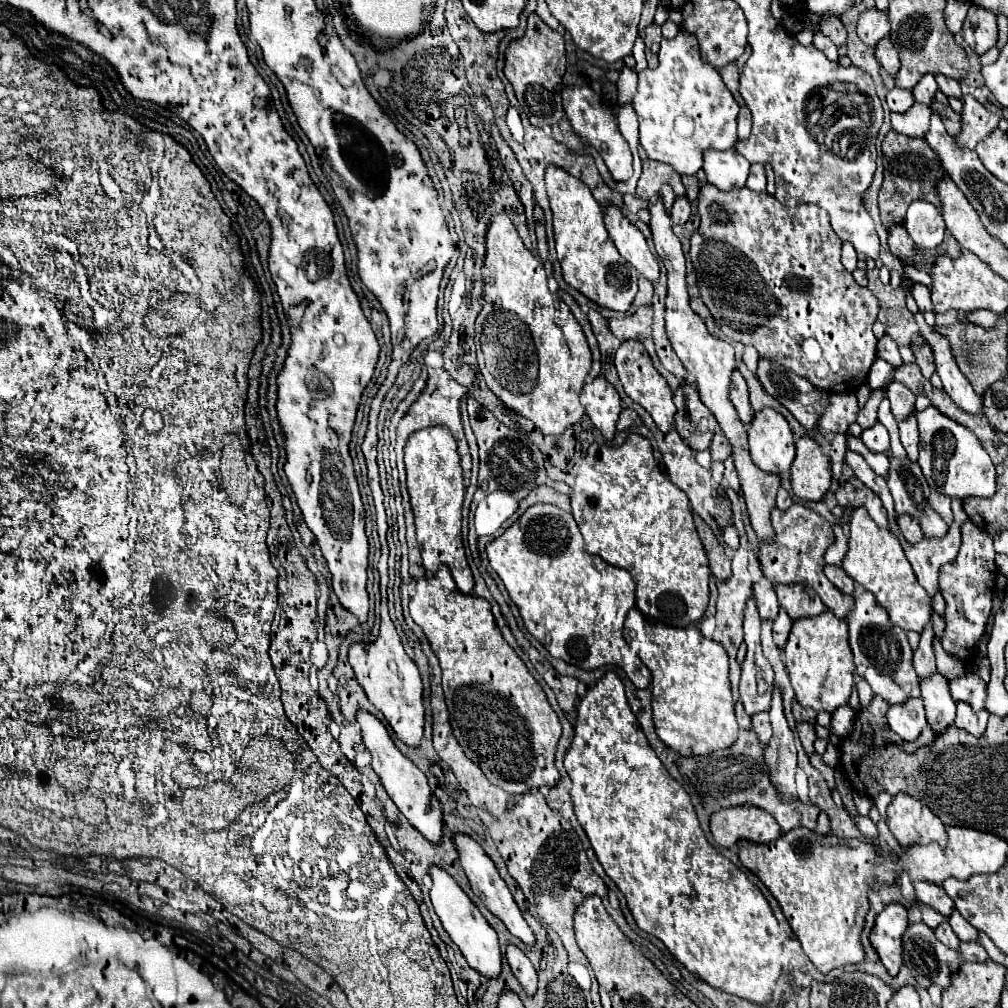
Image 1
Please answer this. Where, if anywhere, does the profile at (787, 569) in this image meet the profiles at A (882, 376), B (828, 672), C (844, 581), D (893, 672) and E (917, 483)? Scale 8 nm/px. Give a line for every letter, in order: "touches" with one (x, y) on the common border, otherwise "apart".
A: apart
B: touches (835, 613)
C: touches (833, 584)
D: touches (851, 607)
E: apart

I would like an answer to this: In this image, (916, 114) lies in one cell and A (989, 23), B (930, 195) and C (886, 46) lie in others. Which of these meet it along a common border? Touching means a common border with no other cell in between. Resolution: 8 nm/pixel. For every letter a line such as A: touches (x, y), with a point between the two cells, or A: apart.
A: apart
B: touches (907, 134)
C: apart

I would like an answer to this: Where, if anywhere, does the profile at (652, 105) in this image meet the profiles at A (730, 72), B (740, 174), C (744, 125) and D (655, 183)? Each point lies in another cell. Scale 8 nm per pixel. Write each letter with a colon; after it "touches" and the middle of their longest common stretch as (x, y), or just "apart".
A: touches (724, 82)
B: touches (712, 148)
C: touches (736, 124)
D: touches (659, 160)

